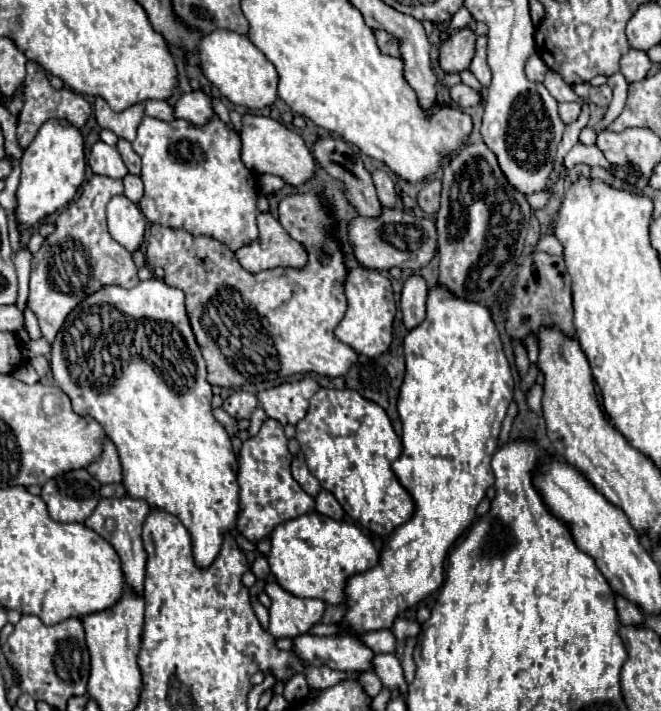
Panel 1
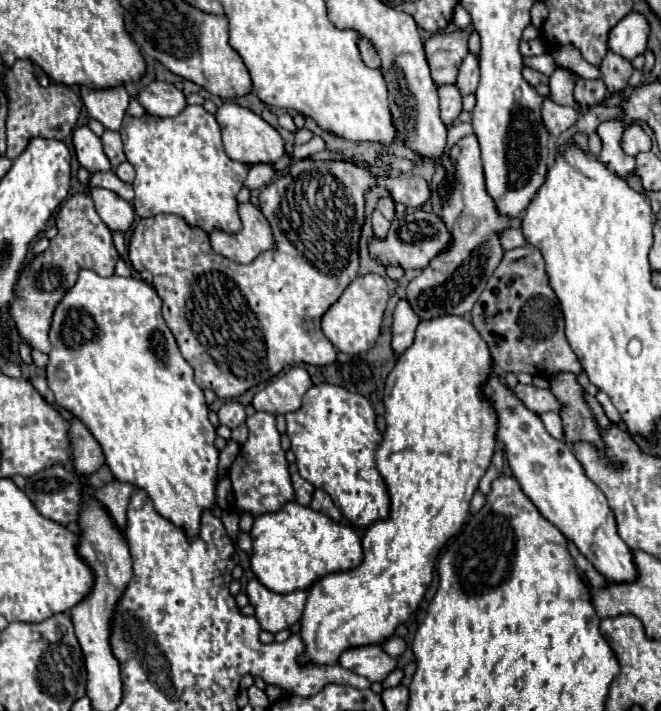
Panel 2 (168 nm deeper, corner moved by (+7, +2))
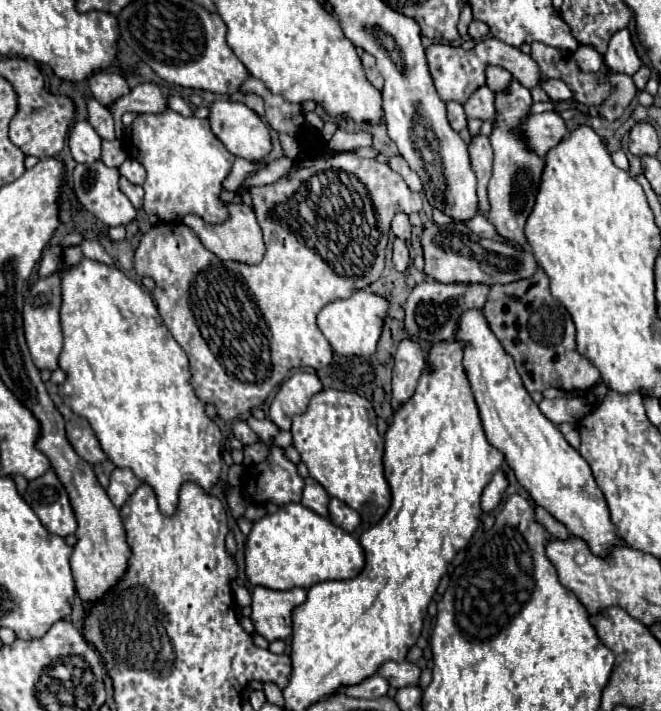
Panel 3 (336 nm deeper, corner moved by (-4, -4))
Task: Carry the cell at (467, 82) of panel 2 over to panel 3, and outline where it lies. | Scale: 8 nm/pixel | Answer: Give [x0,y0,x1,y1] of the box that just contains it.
[464,86,496,120]

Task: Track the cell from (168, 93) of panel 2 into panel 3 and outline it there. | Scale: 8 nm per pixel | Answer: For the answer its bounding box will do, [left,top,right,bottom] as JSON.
[108,84,166,140]

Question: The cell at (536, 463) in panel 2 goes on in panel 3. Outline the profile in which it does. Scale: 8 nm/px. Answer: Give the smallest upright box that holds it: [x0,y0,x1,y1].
[454,310,618,554]

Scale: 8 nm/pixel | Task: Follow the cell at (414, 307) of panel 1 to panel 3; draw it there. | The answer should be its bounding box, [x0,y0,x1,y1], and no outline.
[392,338,424,412]

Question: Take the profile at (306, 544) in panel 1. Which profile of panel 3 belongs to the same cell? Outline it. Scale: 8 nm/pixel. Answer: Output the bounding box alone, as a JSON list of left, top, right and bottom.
[244,504,364,590]

